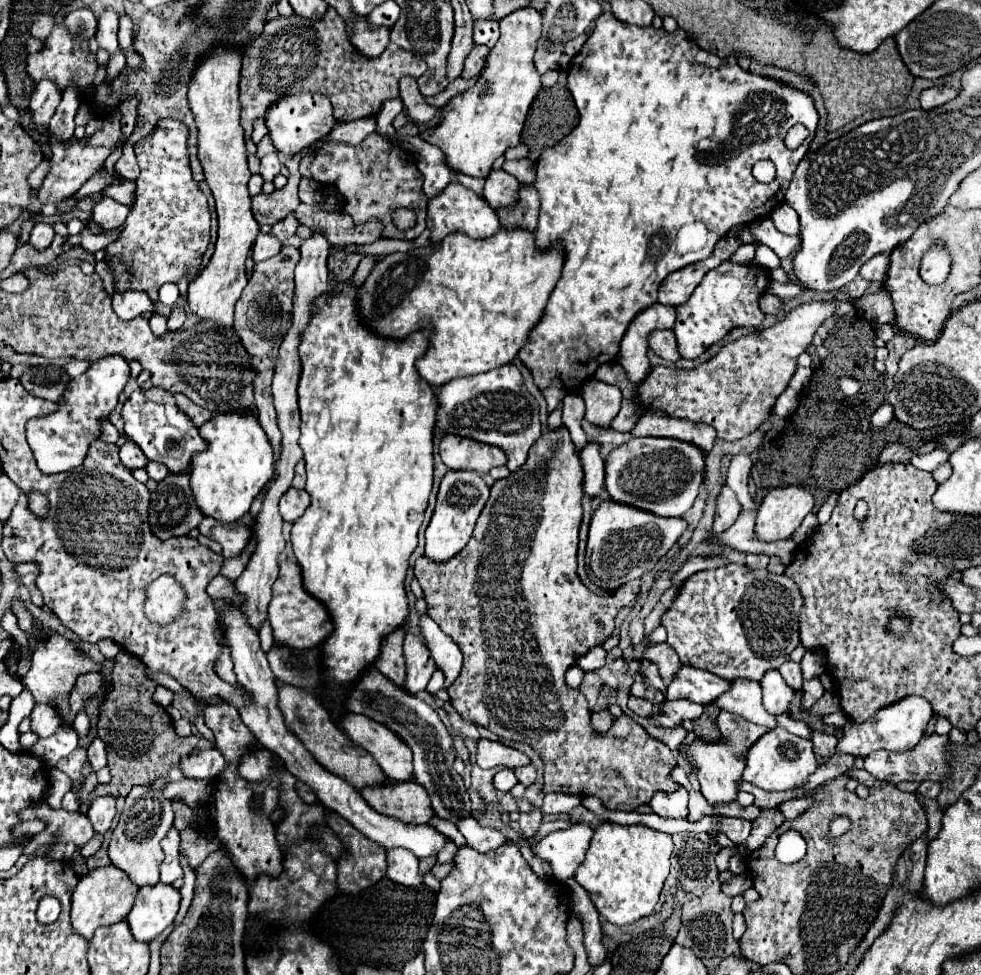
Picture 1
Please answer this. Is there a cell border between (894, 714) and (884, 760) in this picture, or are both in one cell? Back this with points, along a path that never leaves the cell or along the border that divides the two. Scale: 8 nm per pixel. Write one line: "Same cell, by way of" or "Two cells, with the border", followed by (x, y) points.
Two cells, with the border (864, 758), (872, 752), (880, 750), (892, 752), (910, 751), (925, 736)

